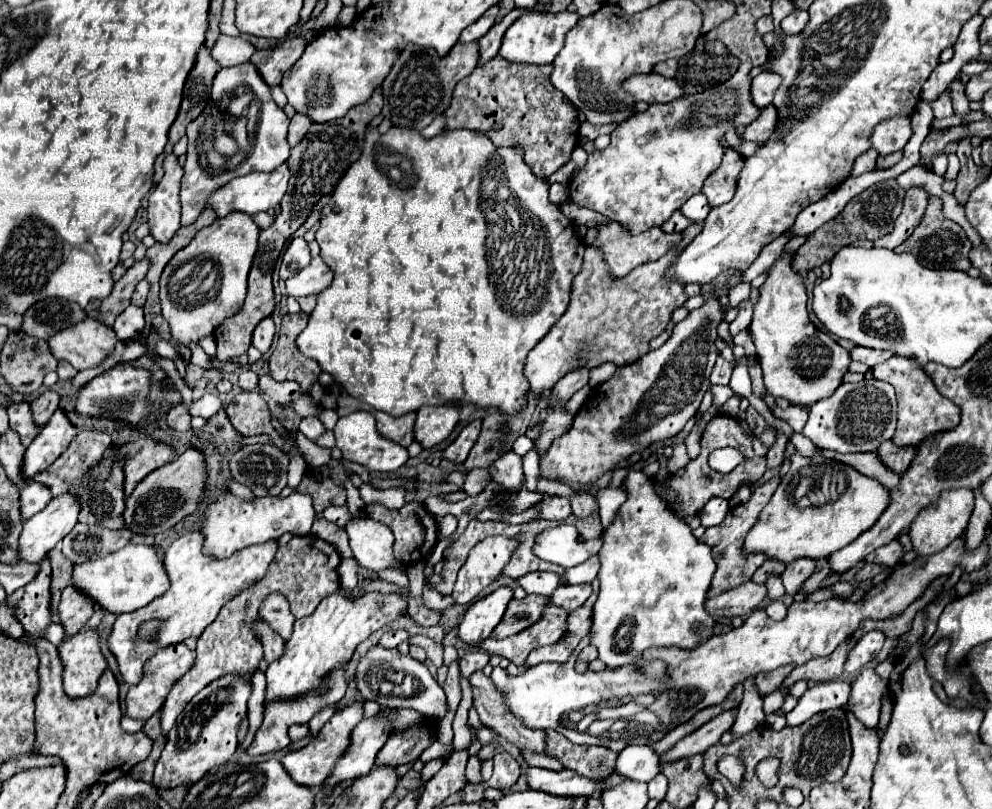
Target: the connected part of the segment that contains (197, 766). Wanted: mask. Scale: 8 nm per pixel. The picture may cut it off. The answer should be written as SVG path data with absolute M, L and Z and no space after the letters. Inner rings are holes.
M224 677L224 679L218 679L216 683L210 683L208 687L204 687L204 691L200 691L186 705L186 709L180 713L180 719L176 719L176 725L170 731L166 747L164 747L164 751L162 751L162 755L160 755L158 763L156 763L152 785L158 787L158 789L174 789L174 787L180 787L184 783L196 783L212 767L224 765L234 755L234 751L236 751L236 745L238 745L236 731L238 731L238 725L240 725L242 717L248 711L248 707L246 707L248 697L250 697L250 683L240 683L240 679Z

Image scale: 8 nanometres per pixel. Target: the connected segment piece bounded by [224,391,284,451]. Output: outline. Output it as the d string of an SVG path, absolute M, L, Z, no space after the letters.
M242 391L238 393L228 405L226 405L226 415L232 423L232 427L242 435L242 437L252 437L252 435L268 435L272 443L284 451L282 437L274 431L270 425L270 409L264 401L264 397L258 391Z

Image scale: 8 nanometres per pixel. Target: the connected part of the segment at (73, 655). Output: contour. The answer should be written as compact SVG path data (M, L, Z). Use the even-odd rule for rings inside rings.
M82 629L72 639L64 639L58 645L58 657L64 667L64 693L70 699L92 695L106 669L106 659L98 645L98 633Z

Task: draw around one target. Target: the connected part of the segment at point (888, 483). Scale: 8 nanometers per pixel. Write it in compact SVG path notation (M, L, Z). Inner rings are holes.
M820 451L820 455L834 459L834 461L840 461L844 465L850 465L858 473L862 473L870 479L876 479L878 483L882 483L888 489L892 489L900 483L900 475L896 475L888 467L884 467L880 463L880 459L876 459L874 453L846 453L846 455L842 455L842 453L834 453L834 451Z

